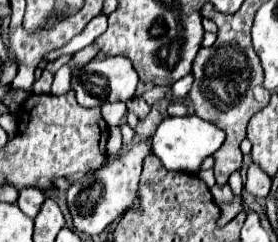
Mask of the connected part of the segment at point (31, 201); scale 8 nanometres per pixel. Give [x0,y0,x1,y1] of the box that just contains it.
[17,187,45,219]

